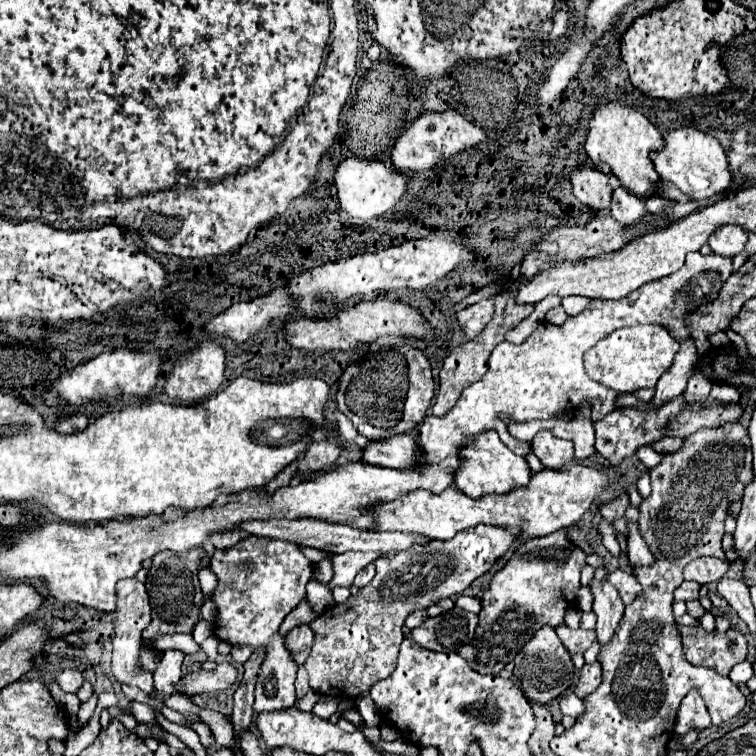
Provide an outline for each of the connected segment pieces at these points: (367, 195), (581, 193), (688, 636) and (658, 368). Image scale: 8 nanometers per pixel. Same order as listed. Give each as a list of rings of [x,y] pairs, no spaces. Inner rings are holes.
[[[348,158],[340,162],[334,174],[334,184],[338,190],[338,202],[342,210],[346,210],[352,218],[358,218],[364,222],[384,216],[384,214],[392,214],[396,204],[406,194],[404,174],[384,166],[382,162],[368,162],[368,160],[358,160],[358,158]]]
[[[580,168],[570,174],[574,196],[590,210],[610,208],[614,188],[608,184],[608,176],[596,168]]]
[[[678,626],[678,632],[682,636],[684,644],[684,656],[690,664],[700,664],[706,668],[716,670],[720,676],[728,676],[732,666],[736,662],[742,662],[746,658],[746,638],[742,632],[730,628],[726,634],[722,632],[706,632],[702,626]]]
[[[628,326],[614,330],[584,354],[586,374],[598,384],[616,392],[634,392],[638,388],[656,386],[658,378],[670,368],[678,342],[660,326]]]

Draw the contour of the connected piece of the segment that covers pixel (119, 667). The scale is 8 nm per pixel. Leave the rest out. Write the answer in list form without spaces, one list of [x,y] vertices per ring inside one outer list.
[[[136,578],[120,580],[116,586],[118,592],[118,606],[116,606],[116,628],[114,628],[114,652],[112,652],[112,674],[120,684],[138,686],[146,694],[152,692],[152,672],[142,668],[140,662],[140,650],[142,650],[142,630],[150,624],[150,598],[146,592],[146,586],[138,582]]]

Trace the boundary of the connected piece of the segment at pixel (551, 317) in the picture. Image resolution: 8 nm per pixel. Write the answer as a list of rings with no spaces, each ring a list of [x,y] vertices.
[[[560,305],[558,307],[550,309],[545,316],[545,321],[550,322],[551,324],[562,325],[568,315],[566,314],[564,308]]]

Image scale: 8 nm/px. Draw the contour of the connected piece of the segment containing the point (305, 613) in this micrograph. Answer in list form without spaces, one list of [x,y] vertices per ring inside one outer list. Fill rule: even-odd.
[[[304,600],[304,602],[300,602],[300,604],[284,618],[284,622],[282,622],[278,634],[280,634],[280,636],[286,636],[292,628],[296,628],[296,626],[300,626],[300,624],[310,624],[314,618],[316,618],[316,614],[310,610],[308,602]]]

